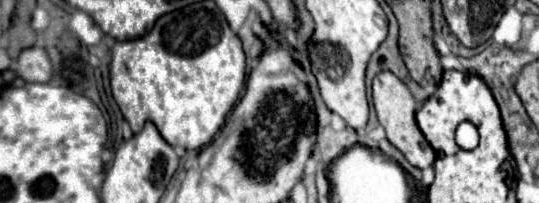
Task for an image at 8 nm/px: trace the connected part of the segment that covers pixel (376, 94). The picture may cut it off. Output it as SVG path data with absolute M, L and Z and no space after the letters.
M379 72L373 80L373 106L379 118L379 124L385 128L387 132L387 140L397 146L403 156L409 160L409 164L417 166L417 168L429 168L435 162L435 152L429 146L429 142L425 140L425 136L421 134L417 122L415 122L415 110L417 104L409 92L409 88L393 74L393 72Z

